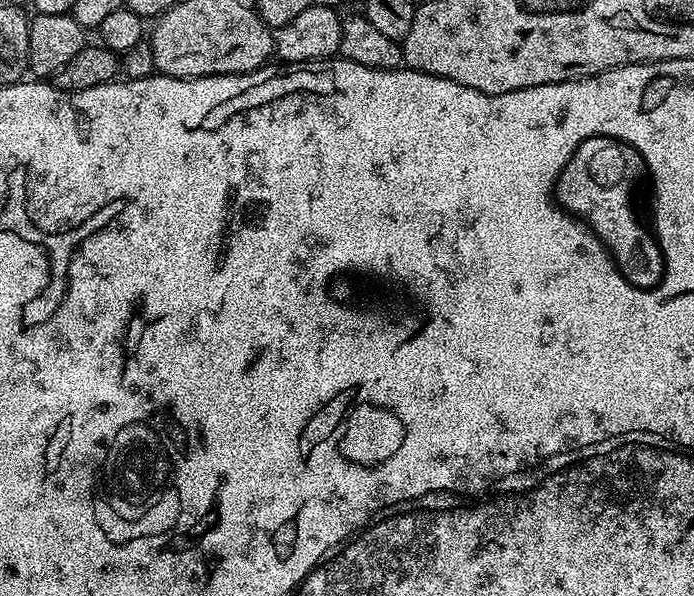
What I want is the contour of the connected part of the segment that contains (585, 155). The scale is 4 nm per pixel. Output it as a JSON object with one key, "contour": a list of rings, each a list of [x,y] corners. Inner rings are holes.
{"contour":[[[592,132],[592,136],[576,140],[576,148],[568,152],[568,160],[560,164],[556,177],[556,203],[592,229],[611,252],[622,278],[635,288],[655,288],[664,279],[664,255],[655,235],[647,227],[644,229],[636,217],[636,187],[640,180],[653,180],[656,172],[652,172],[640,144],[632,144],[632,140],[616,136],[616,132]]]}

